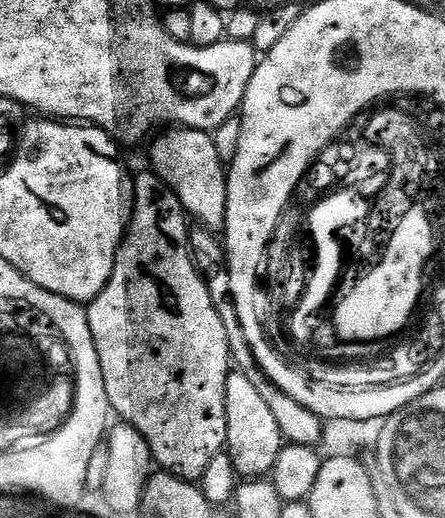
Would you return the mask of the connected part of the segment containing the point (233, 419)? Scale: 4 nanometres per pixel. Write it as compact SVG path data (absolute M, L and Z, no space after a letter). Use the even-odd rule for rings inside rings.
M232 371L225 385L226 447L230 454L234 470L242 479L262 479L273 470L280 455L284 438L268 403L261 398L256 387L248 378Z

